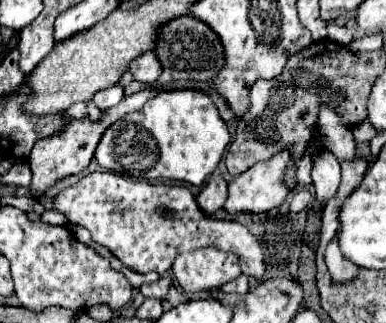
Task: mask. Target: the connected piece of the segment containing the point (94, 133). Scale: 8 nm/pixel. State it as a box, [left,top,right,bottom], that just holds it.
[29,87,169,199]

